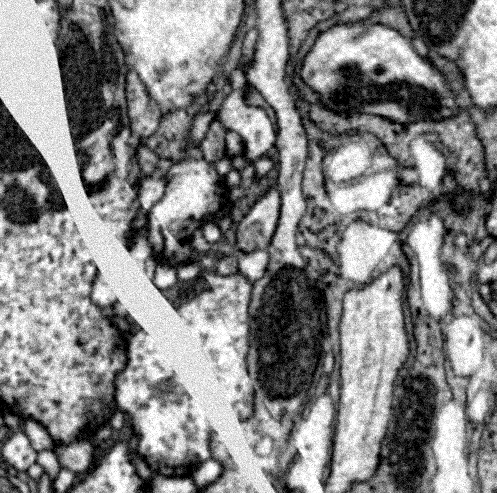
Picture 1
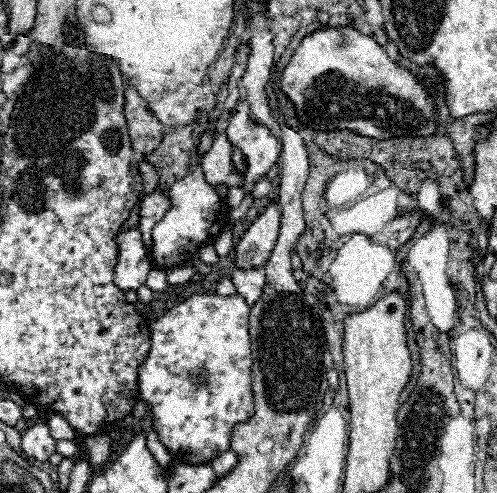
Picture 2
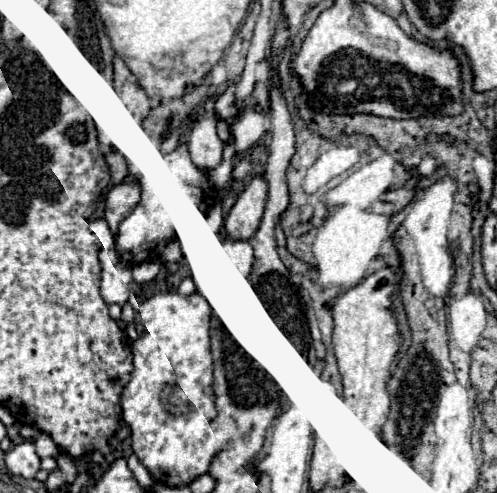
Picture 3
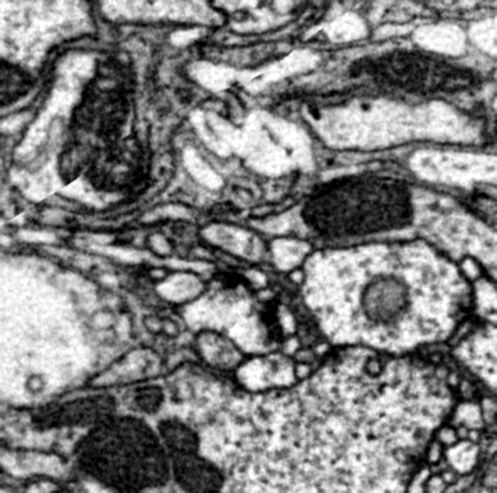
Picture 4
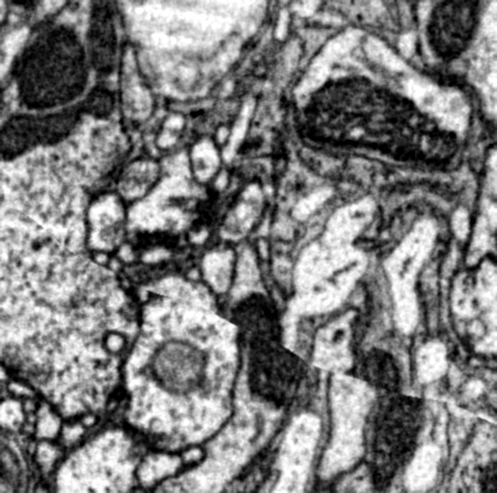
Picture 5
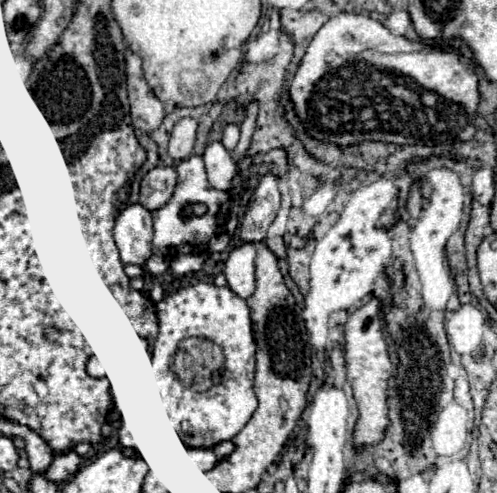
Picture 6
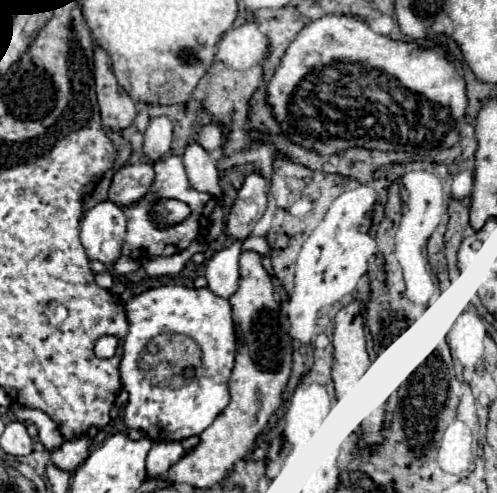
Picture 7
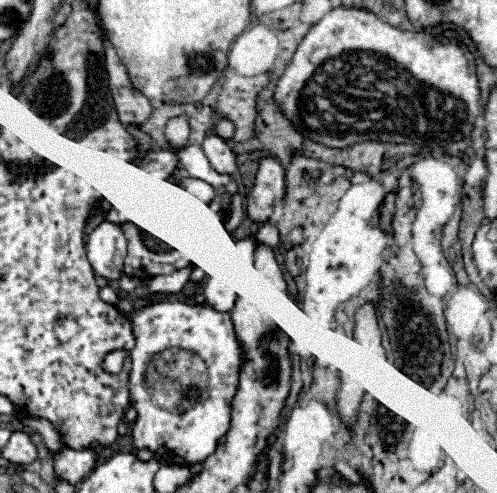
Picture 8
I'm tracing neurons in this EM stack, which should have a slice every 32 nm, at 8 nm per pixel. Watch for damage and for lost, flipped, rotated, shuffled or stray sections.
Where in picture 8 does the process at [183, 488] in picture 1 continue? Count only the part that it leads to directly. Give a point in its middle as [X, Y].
[169, 476]

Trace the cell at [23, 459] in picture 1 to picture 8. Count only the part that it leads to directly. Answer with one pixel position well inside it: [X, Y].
[20, 450]

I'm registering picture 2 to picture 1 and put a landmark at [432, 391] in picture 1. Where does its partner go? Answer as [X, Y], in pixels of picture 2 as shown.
[440, 408]

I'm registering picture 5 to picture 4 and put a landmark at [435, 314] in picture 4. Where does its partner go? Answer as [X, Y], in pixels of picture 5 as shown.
[155, 413]

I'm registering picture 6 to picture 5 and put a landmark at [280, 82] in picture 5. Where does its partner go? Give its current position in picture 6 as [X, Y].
[281, 77]

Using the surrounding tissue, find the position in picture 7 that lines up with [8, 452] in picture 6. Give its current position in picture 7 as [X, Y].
[23, 436]

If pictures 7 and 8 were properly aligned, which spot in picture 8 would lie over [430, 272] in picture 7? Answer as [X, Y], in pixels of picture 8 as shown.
[446, 264]

